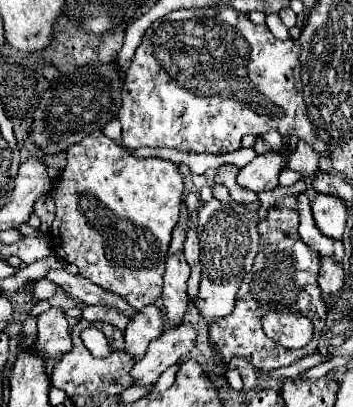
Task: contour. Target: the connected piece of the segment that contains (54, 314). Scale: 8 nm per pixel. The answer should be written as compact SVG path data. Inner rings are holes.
M49 308L37 318L39 332L33 344L33 352L41 358L57 358L57 354L65 354L71 348L69 324L65 318L65 308Z

